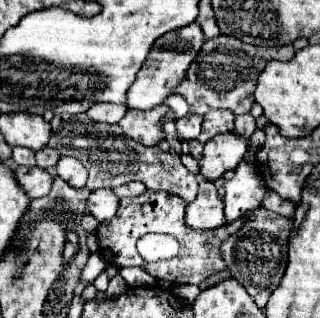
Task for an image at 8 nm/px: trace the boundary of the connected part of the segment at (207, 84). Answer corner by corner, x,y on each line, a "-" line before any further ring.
217,36
203,44
197,58
193,60
193,66
189,66
185,82
177,86
177,94
185,96
189,102
189,112
193,114
205,114
213,108
227,108
233,114
245,114
251,110
251,104
255,102
253,90
257,86
257,74
265,68
265,62
271,58
275,60
289,60
295,54
291,44
283,44
279,48
259,48
245,44
233,36

